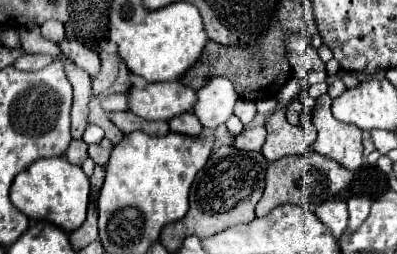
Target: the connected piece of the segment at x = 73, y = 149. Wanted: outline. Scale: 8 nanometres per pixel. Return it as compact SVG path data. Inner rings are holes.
M82 139L72 141L72 143L68 145L68 149L66 149L64 155L66 155L66 159L68 159L70 163L82 165L82 163L88 159L88 145L86 145Z

